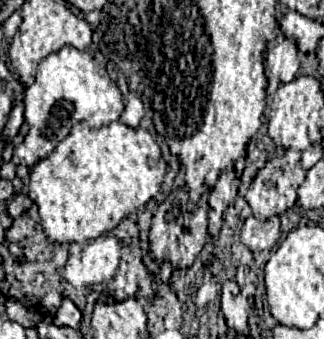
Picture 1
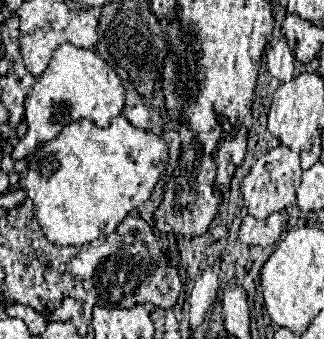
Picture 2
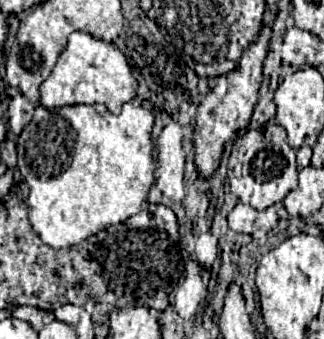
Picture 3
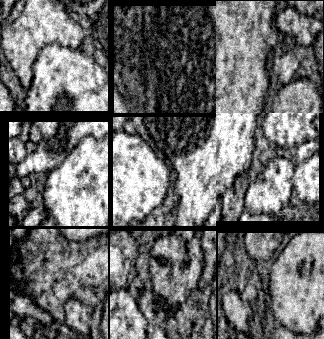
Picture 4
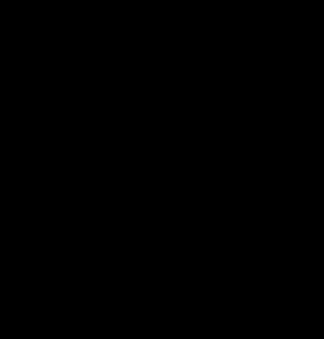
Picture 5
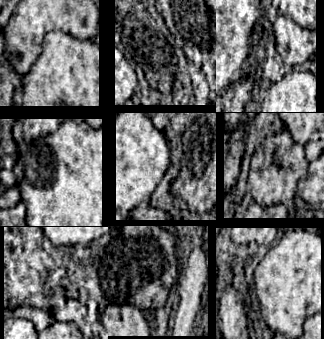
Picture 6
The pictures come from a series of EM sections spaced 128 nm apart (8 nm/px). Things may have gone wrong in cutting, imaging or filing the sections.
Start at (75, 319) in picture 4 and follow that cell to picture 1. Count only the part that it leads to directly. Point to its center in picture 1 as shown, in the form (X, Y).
(70, 315)

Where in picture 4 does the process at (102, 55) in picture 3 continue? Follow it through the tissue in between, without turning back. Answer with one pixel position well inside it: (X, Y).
(69, 89)

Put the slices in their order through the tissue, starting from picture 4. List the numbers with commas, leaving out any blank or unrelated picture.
4, 1, 2, 6, 3

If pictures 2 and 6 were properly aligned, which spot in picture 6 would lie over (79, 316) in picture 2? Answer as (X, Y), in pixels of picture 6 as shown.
(82, 316)

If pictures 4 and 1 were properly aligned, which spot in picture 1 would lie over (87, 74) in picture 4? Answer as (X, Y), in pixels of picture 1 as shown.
(87, 77)

